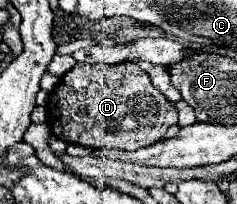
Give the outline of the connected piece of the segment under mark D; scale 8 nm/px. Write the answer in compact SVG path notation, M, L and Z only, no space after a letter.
M134 62L118 66L76 64L50 92L46 108L54 136L88 148L144 148L164 138L166 130L178 124L176 106L154 88L150 76Z

